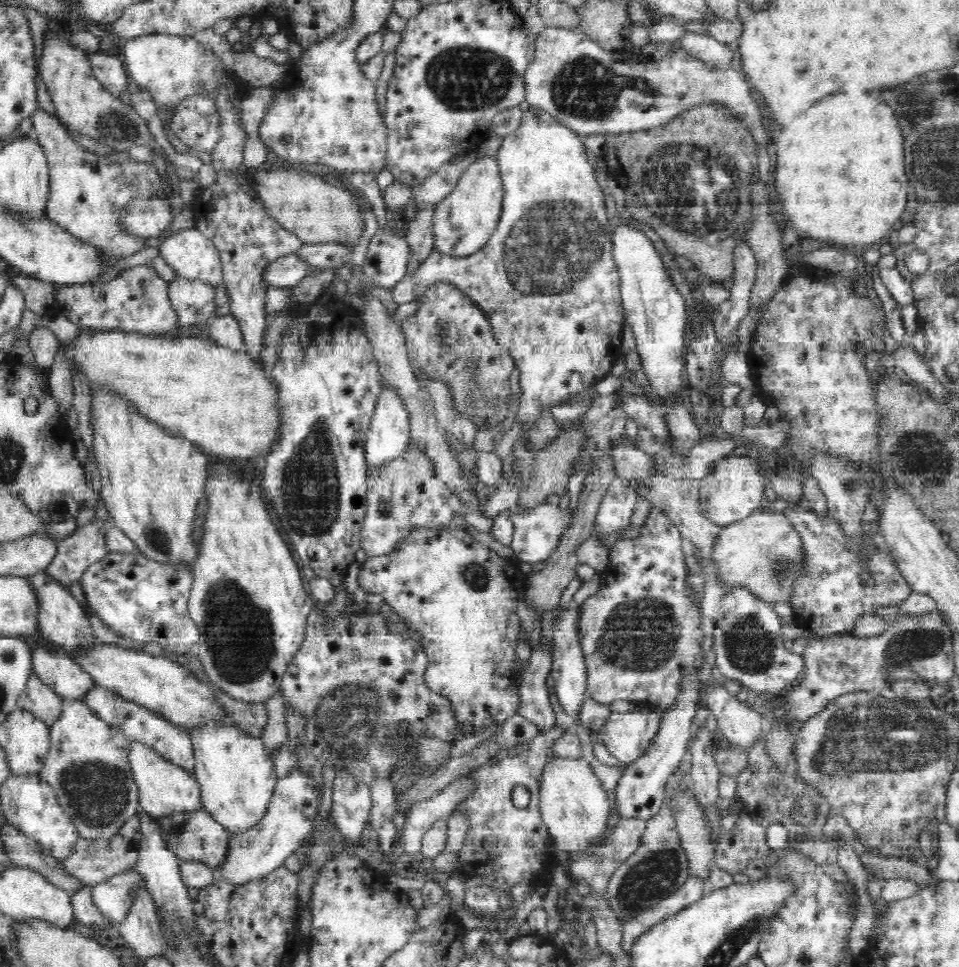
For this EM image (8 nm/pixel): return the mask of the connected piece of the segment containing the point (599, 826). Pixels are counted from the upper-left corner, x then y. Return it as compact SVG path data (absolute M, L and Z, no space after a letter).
M552 754L541 768L537 791L542 818L561 854L574 850L587 851L591 847L590 843L597 843L612 822L609 797L594 768L582 758L564 758Z

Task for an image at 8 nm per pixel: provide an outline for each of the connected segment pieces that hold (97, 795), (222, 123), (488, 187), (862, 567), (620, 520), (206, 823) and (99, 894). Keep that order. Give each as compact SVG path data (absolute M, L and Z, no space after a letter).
M66 700L60 716L51 724L51 746L46 760L37 775L55 792L58 802L69 815L81 837L110 837L116 834L124 821L139 811L139 788L130 764L130 744L127 736L108 721L102 720L88 701Z
M153 32L128 37L120 41L119 49L124 53L124 62L132 80L150 94L166 132L168 124L172 125L176 108L184 100L209 96L219 118L219 135L212 152L209 152L211 164L216 170L243 167L247 130L242 123L242 100L252 92L252 86L248 86L248 81L238 78L238 73L226 67L224 57L214 47L182 33Z
M492 154L472 156L461 170L452 192L437 202L434 214L436 251L456 259L464 259L478 252L489 241L500 220L504 194L498 159Z
M797 507L789 508L786 515L801 540L799 573L791 580L787 592L787 602L790 602L793 612L791 620L798 628L804 628L817 637L851 634L851 629L856 628L862 616L876 615L882 606L899 606L914 591L912 583L894 559L888 542L877 532L874 523L864 524L864 520L860 519L857 533L846 533L842 519L830 512L816 513L810 508Z
M616 478L600 500L589 536L599 544L611 548L629 540L624 536L632 528L632 516L639 494L622 478Z
M200 810L196 814L180 814L180 816L156 817L156 819L160 821L162 829L169 838L169 849L179 856L181 862L204 863L217 872L227 866L232 834L224 825L215 821L206 810Z
M132 870L112 876L105 882L93 886L91 894L95 904L116 921L124 921L142 890L147 890L143 874Z

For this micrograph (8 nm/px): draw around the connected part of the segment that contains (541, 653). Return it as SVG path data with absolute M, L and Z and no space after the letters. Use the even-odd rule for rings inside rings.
M544 636L536 642L536 650L529 660L530 666L520 686L519 714L542 727L542 730L549 729L556 722L556 710L546 684L553 663L552 647Z

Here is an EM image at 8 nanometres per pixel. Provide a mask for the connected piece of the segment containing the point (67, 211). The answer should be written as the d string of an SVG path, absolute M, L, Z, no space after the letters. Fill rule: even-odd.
M36 107L28 117L26 128L38 139L45 151L49 166L49 193L44 214L52 221L64 225L78 240L89 244L99 256L101 268L112 267L130 254L144 252L149 239L130 231L124 216L128 206L137 199L150 199L169 192L162 171L144 162L134 160L130 154L98 154L84 148L74 140L59 117Z

